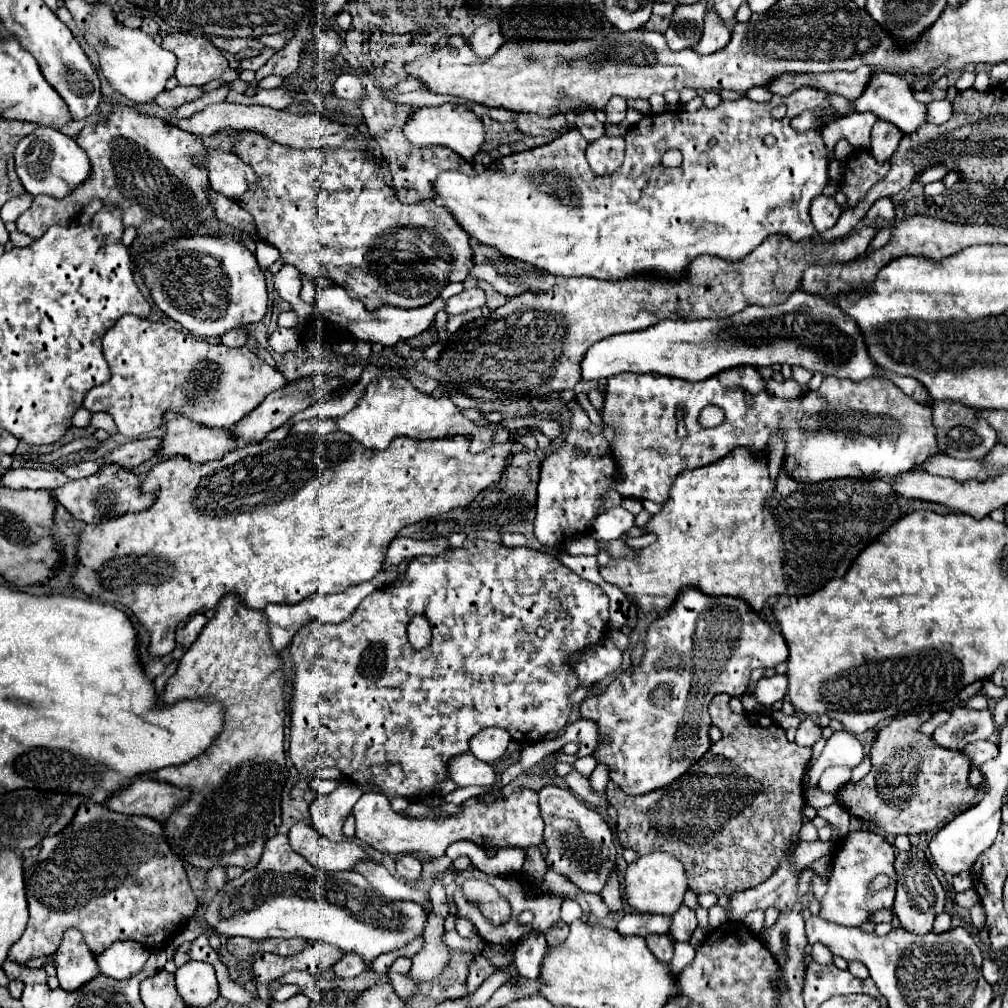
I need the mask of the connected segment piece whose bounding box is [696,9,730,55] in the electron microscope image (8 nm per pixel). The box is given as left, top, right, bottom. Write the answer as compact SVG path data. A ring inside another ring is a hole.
M706 11L706 17L704 17L704 33L702 33L702 39L696 47L698 53L714 53L716 49L724 49L724 45L728 45L728 37L730 37L730 31L726 29L724 21L716 15L716 11Z

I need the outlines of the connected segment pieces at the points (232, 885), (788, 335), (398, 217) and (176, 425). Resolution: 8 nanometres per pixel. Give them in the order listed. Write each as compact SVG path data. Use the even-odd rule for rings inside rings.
M274 835L264 845L264 855L254 869L244 871L238 879L228 881L208 903L206 923L224 937L244 935L248 939L294 939L302 937L306 941L324 941L340 947L344 953L356 953L366 965L370 965L378 955L402 949L414 937L418 937L426 923L426 911L414 901L390 901L376 893L368 881L354 871L344 873L320 873L304 857L294 853L288 845L286 835Z
M794 291L784 303L774 307L748 307L724 319L698 321L660 321L652 329L620 333L594 343L580 367L582 379L602 379L624 371L660 373L686 381L704 381L724 369L736 365L800 365L810 373L846 377L860 381L878 377L876 365L864 349L856 323L848 321L840 309L806 291Z
M236 131L236 143L234 143L232 151L234 151L246 165L250 165L250 167L254 169L256 177L258 177L256 187L250 189L250 191L244 195L244 199L242 199L240 205L254 217L254 221L256 221L256 231L262 235L262 239L268 241L270 245L274 245L274 247L280 251L282 259L284 259L286 263L294 265L302 275L306 275L306 277L310 277L310 279L314 279L314 277L330 279L332 283L344 287L344 291L346 291L350 297L360 299L360 301L364 303L364 307L370 309L370 311L376 309L376 307L380 307L380 305L394 305L394 307L404 307L404 309L422 307L422 305L428 305L430 301L434 301L434 299L440 295L440 291L442 291L448 283L460 283L462 279L466 279L468 269L472 267L472 249L470 249L468 233L456 223L456 219L452 217L452 213L450 213L448 209L444 209L442 205L438 205L436 201L426 201L426 203L428 203L428 225L430 225L430 227L426 227L426 221L424 221L424 217L422 217L422 215L424 215L424 209L426 209L426 203L422 203L422 205L404 205L404 203L400 203L398 197L396 197L396 193L394 193L394 189L384 183L384 167L382 167L380 159L376 159L376 157L364 157L364 153L356 153L356 151L352 149L352 141L348 141L348 145L344 145L344 149L338 149L338 151L336 151L336 149L292 149L292 147L274 143L272 139L264 137L264 135L258 133L258 131ZM400 225L412 227L412 255L404 257L406 261L400 261L402 257L394 255L394 247L392 247L392 249L386 247L386 243L390 243L390 233L394 233L392 227L400 227ZM420 229L430 231L430 233L440 233L438 239L440 239L440 245L444 245L444 261L426 259L426 251L418 255L418 251L422 251L422 249L420 249L420 245L422 245L422 243L420 243L420 237L416 235Z
M166 415L166 419L166 435L158 453L162 459L184 455L194 463L206 463L218 461L228 451L240 447L238 437L234 437L230 429L210 429L206 425L190 421L184 415Z

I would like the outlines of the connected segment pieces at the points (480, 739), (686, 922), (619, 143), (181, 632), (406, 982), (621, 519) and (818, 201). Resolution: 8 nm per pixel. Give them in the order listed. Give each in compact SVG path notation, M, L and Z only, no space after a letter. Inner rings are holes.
M482 729L470 739L470 753L474 753L480 761L494 763L494 759L500 759L506 753L508 743L510 735L504 733L504 729Z
M680 905L680 909L678 909L676 913L672 913L670 935L672 935L676 941L688 941L696 927L698 927L696 915L694 915L694 911L688 909L686 905Z
M604 135L598 141L592 141L586 149L586 159L594 173L614 173L620 167L620 161L624 159L624 139Z
M204 615L190 617L190 621L186 621L184 625L180 625L180 627L176 629L176 641L178 641L180 645L184 645L184 647L190 647L190 645L198 639L198 635L202 633L206 621L208 621L208 619L206 619Z
M394 975L394 979L392 979L392 977L388 977L388 979L390 979L394 991L396 991L402 999L408 999L408 997L414 995L416 985L414 985L414 981L410 981L406 975Z
M612 507L600 513L592 525L592 535L596 539L618 539L622 533L634 527L634 515L624 507Z
M820 195L810 203L810 217L818 233L824 233L830 227L834 227L840 213L842 213L842 207L832 197Z

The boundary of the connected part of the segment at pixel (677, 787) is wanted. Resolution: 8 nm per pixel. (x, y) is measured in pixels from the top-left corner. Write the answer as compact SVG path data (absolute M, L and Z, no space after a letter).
M716 695L710 705L708 713L716 727L722 729L722 739L712 743L710 749L688 769L680 779L670 783L666 789L652 791L642 797L628 797L620 793L618 787L608 791L608 799L612 807L618 811L616 833L620 835L634 835L636 831L654 831L652 841L634 841L624 839L620 841L622 847L636 851L638 855L648 855L654 851L666 851L682 861L688 889L698 893L714 893L730 895L734 891L752 889L764 883L780 865L782 857L786 855L788 845L798 837L802 829L802 809L804 809L804 793L802 793L802 779L806 767L812 757L810 747L798 747L786 739L786 731L774 723L774 719L766 713L732 713L728 707L728 695Z

